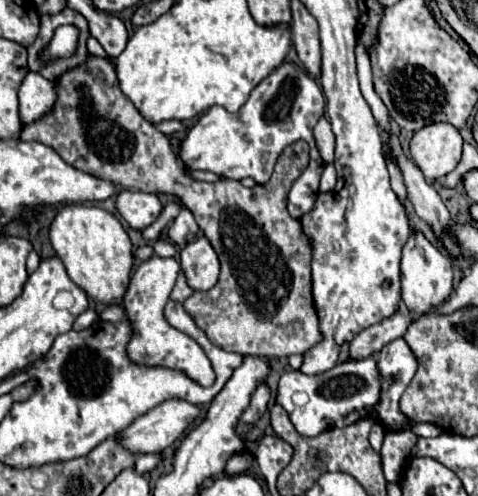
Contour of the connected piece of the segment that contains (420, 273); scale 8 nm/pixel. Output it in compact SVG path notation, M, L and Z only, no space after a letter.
M413 231L403 247L403 259L401 259L401 295L407 309L415 315L431 313L437 305L445 303L453 291L453 265L439 249L435 249L423 233Z

